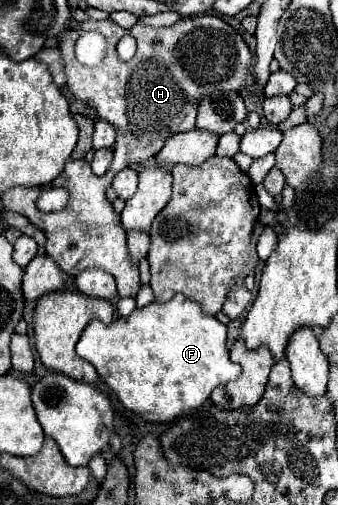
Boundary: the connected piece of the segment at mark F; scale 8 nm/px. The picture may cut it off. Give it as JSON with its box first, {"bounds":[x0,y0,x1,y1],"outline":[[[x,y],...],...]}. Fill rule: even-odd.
{"bounds":[77,295,241,423],"outline":[[[175,295],[167,303],[153,301],[147,307],[135,309],[127,319],[121,317],[109,325],[93,319],[77,343],[77,355],[97,369],[103,383],[115,393],[123,407],[143,415],[147,421],[169,423],[191,409],[199,409],[209,399],[211,391],[221,383],[239,377],[241,367],[229,359],[225,339],[227,329],[223,323],[219,323],[215,317],[203,315],[195,301],[183,295]]]}

